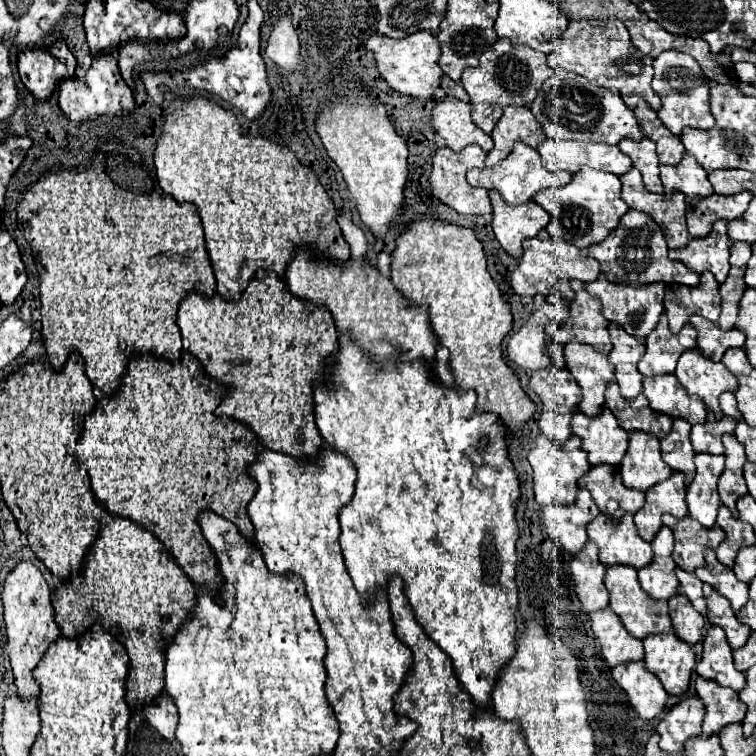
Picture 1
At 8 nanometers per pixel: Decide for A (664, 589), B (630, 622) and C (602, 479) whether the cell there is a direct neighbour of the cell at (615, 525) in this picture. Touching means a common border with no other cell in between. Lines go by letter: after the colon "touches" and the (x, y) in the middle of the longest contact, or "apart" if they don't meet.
A: touches (651, 560)
B: touches (623, 565)
C: touches (616, 517)

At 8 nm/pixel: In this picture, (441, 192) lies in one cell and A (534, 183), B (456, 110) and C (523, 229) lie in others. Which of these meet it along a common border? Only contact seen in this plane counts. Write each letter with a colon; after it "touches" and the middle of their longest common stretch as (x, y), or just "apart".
A: touches (472, 185)
B: touches (466, 147)
C: touches (490, 202)

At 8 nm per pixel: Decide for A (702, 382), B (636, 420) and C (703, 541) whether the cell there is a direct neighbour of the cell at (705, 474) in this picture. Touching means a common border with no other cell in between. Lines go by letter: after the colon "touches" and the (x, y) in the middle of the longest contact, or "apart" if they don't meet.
A: apart
B: apart
C: touches (700, 524)

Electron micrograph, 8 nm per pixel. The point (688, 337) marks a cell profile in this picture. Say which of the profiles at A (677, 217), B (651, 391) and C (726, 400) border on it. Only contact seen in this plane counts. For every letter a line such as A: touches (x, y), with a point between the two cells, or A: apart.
A: apart
B: touches (658, 376)
C: apart

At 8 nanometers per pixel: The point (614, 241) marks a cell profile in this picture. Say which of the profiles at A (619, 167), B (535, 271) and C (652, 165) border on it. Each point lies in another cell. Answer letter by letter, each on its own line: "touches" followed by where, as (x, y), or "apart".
A: apart
B: touches (596, 260)
C: apart

